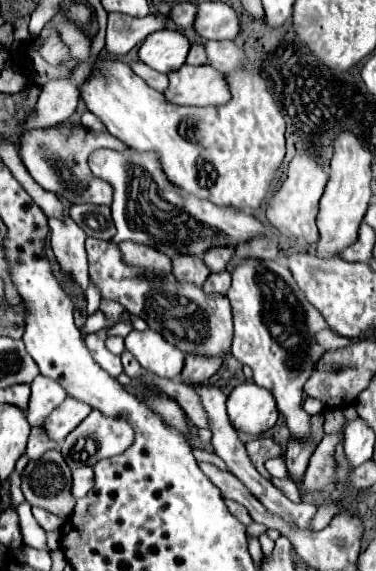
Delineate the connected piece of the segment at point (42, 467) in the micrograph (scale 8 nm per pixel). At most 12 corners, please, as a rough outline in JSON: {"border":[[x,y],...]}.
{"border":[[55,449],[21,475],[27,503],[63,519],[75,507],[71,469]]}

